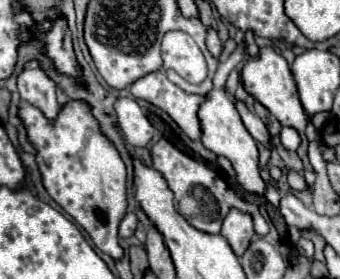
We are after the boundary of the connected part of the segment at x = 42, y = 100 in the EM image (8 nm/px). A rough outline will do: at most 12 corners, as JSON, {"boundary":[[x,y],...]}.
{"boundary":[[38,59],[18,75],[24,101],[56,117],[56,83]]}

